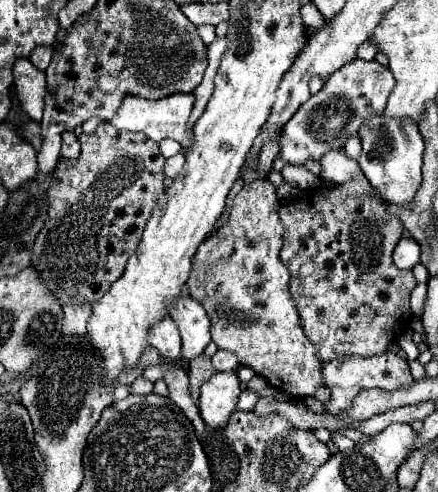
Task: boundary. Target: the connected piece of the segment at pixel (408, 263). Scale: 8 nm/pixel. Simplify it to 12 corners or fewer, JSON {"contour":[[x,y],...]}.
{"contour":[[401,238],[393,264],[411,270],[419,264],[421,246],[413,238]]}

